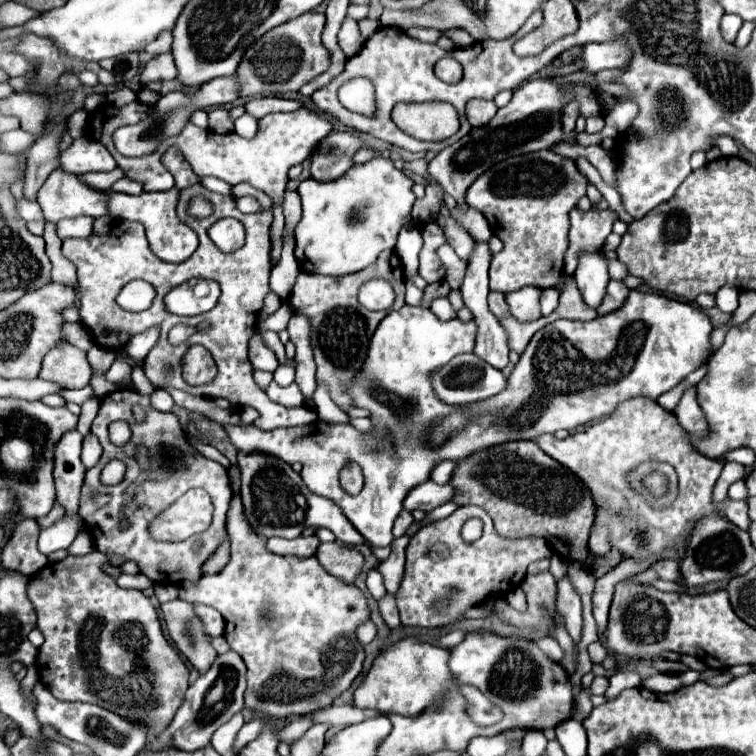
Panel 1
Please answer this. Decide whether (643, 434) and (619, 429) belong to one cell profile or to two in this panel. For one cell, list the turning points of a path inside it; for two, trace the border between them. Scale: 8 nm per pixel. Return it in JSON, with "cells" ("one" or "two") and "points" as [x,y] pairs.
{"cells":"one","points":[[631,430]]}

